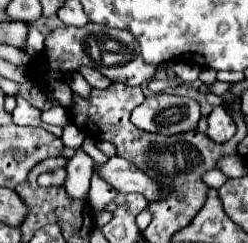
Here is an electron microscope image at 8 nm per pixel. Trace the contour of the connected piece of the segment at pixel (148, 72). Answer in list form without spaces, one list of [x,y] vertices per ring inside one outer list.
[[[86,23],[84,27],[58,27],[50,31],[44,39],[42,59],[46,71],[60,71],[66,75],[80,71],[80,67],[92,67],[98,69],[108,79],[132,87],[148,83],[156,73],[156,67],[140,59],[140,45],[136,43],[136,37],[130,35],[130,31],[112,29],[98,23]]]

